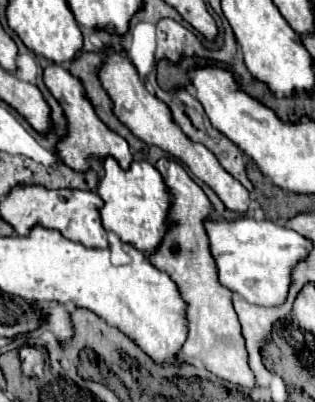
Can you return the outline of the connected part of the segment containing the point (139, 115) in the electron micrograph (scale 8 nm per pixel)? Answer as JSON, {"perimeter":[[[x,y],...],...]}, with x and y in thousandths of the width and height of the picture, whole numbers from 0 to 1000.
{"perimeter":[[[346,124],[346,139],[340,139],[333,159],[327,159],[321,174],[314,174],[314,194],[321,194],[327,219],[340,224],[340,234],[346,234],[352,249],[359,249],[359,279],[365,279],[365,289],[371,289],[435,343],[448,343],[448,348],[454,348],[460,358],[473,358],[473,363],[505,363],[511,373],[537,378],[549,393],[562,393],[568,403],[581,403],[581,408],[619,433],[619,443],[644,448],[657,463],[670,463],[670,468],[689,478],[689,488],[708,498],[708,507],[714,507],[727,522],[740,522],[740,527],[784,527],[790,502],[797,502],[784,468],[778,468],[759,448],[746,448],[746,443],[695,408],[695,398],[683,393],[683,383],[670,383],[644,358],[606,353],[606,348],[594,343],[594,333],[581,333],[581,323],[556,308],[556,299],[549,299],[543,274],[530,269],[530,259],[511,254],[498,239],[486,239],[486,234],[460,219],[460,209],[454,209],[448,189],[435,184],[429,164],[422,164],[397,139],[384,139],[384,134],[365,129],[365,124]]]}

